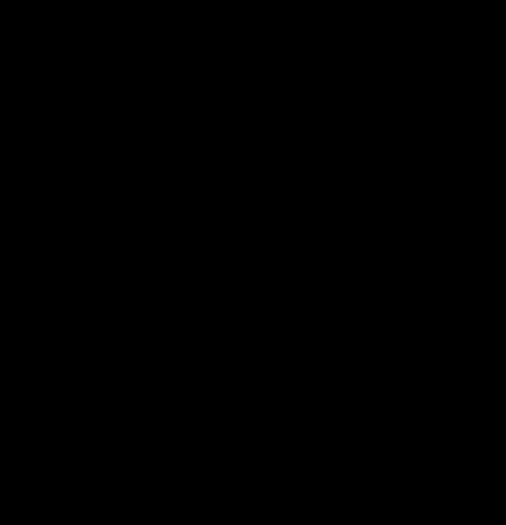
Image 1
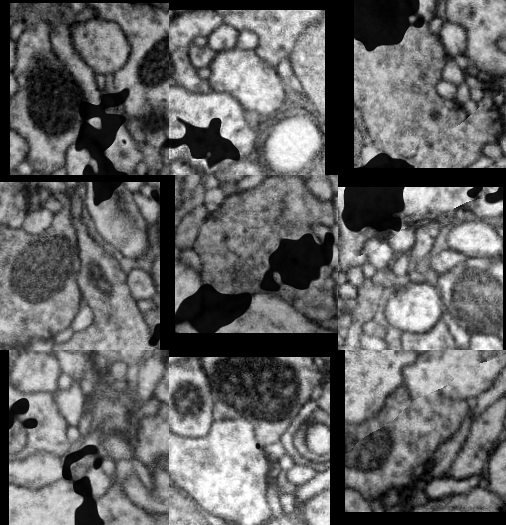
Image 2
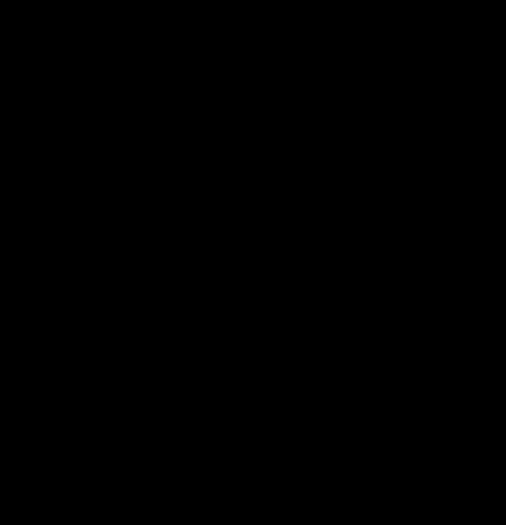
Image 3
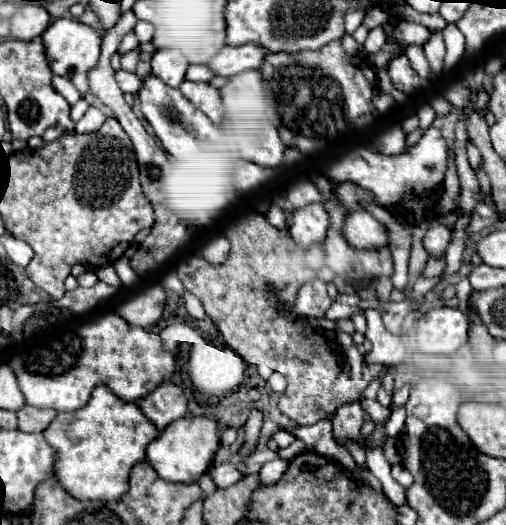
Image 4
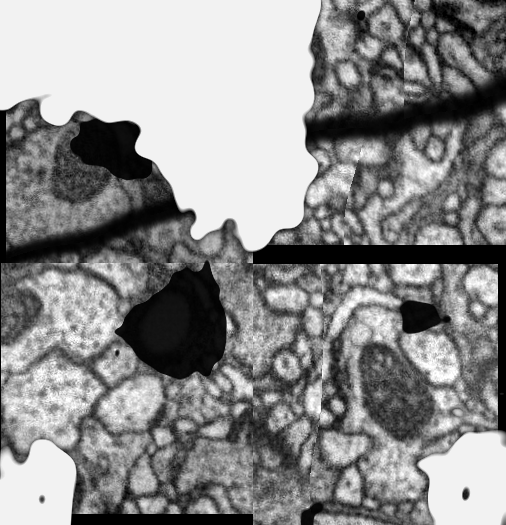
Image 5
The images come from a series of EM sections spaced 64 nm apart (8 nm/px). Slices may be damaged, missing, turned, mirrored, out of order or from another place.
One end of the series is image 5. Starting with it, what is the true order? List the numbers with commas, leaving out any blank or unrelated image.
5, 4, 2

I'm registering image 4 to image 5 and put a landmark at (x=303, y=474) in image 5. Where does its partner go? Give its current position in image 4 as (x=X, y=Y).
(x=363, y=511)

